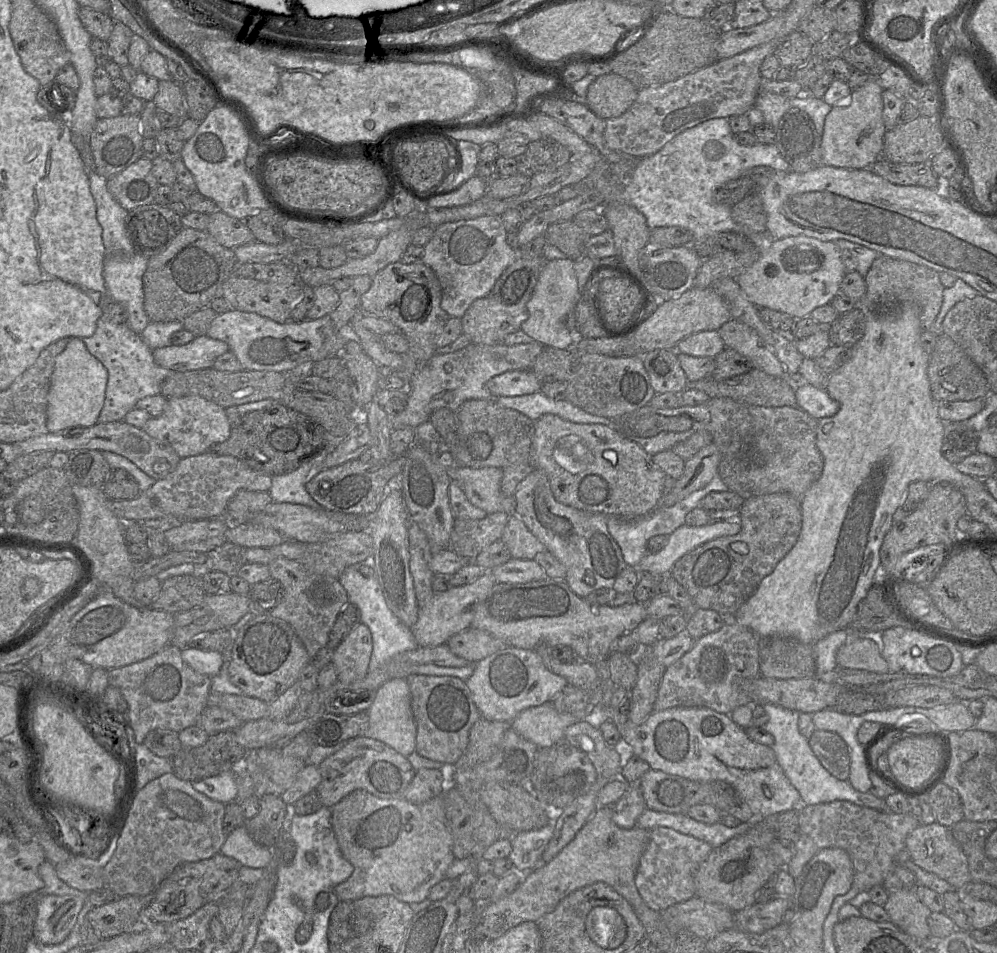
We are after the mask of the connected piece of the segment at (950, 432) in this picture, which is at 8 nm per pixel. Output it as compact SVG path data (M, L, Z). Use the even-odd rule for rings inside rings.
M946 423L942 439L942 455L953 465L978 453L978 433L962 423Z

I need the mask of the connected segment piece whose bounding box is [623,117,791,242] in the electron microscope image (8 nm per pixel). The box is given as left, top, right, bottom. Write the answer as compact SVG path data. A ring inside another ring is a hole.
M729 117L710 119L679 133L656 154L640 159L623 185L623 201L644 215L650 230L680 226L691 232L694 242L706 241L719 232L737 232L749 237L750 233L758 232L745 231L739 226L732 217L731 207L716 201L716 192L727 182L740 178L747 170L757 166L768 166L775 171L791 171L775 144L741 145L734 138Z

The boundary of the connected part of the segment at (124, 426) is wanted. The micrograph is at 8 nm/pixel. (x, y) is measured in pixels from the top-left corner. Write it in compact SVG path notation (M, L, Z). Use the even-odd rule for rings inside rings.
M125 421L97 422L90 427L74 427L56 433L48 432L18 442L16 445L23 454L44 450L63 452L82 449L112 451L132 461L154 480L168 476L175 470L181 459L171 446L152 438L142 428L135 427Z

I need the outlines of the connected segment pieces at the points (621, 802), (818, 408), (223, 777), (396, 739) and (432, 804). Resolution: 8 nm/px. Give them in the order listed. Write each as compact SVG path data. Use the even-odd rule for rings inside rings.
M630 784L626 793L613 805L612 819L619 827L632 829L646 808L641 787Z
M810 384L794 385L797 406L816 420L834 416L839 403L832 399L824 388Z
M226 771L192 782L193 787L212 800L228 804L235 802L238 792L236 772Z
M390 679L379 686L367 712L369 729L364 736L383 742L406 758L416 751L416 724L411 709L410 689L405 679Z
M357 789L342 798L330 810L331 825L339 849L353 866L351 876L335 888L339 902L368 896L392 896L408 904L419 903L427 899L431 888L445 878L455 860L443 795L421 804L413 804L405 798L379 798L365 790Z

